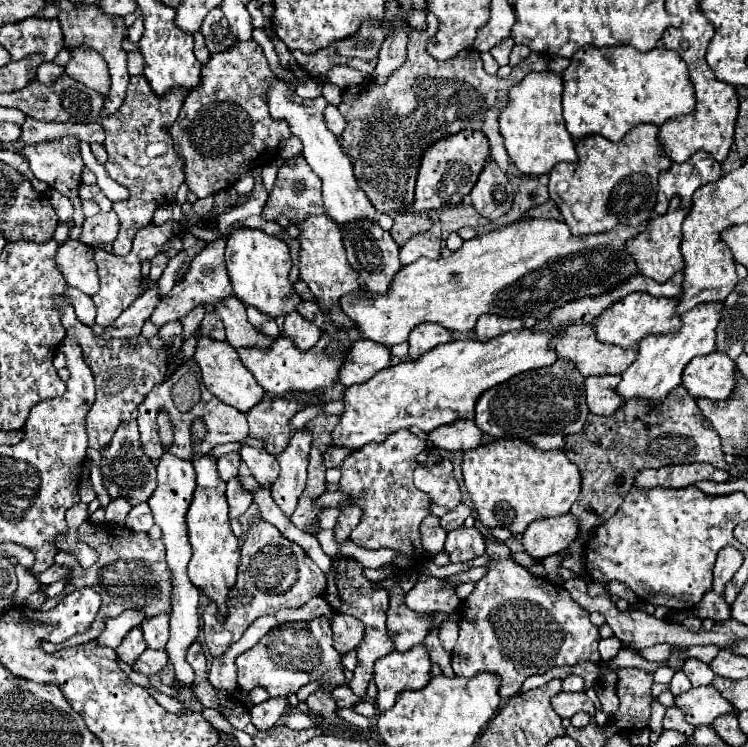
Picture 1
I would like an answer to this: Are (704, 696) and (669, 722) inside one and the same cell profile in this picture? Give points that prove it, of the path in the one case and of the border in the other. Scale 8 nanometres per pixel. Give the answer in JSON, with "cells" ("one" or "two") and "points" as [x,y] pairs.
{"cells":"two","points":[[674,706],[678,709],[681,709],[681,712],[685,715],[686,721],[690,723],[690,725],[693,725],[695,728]]}

